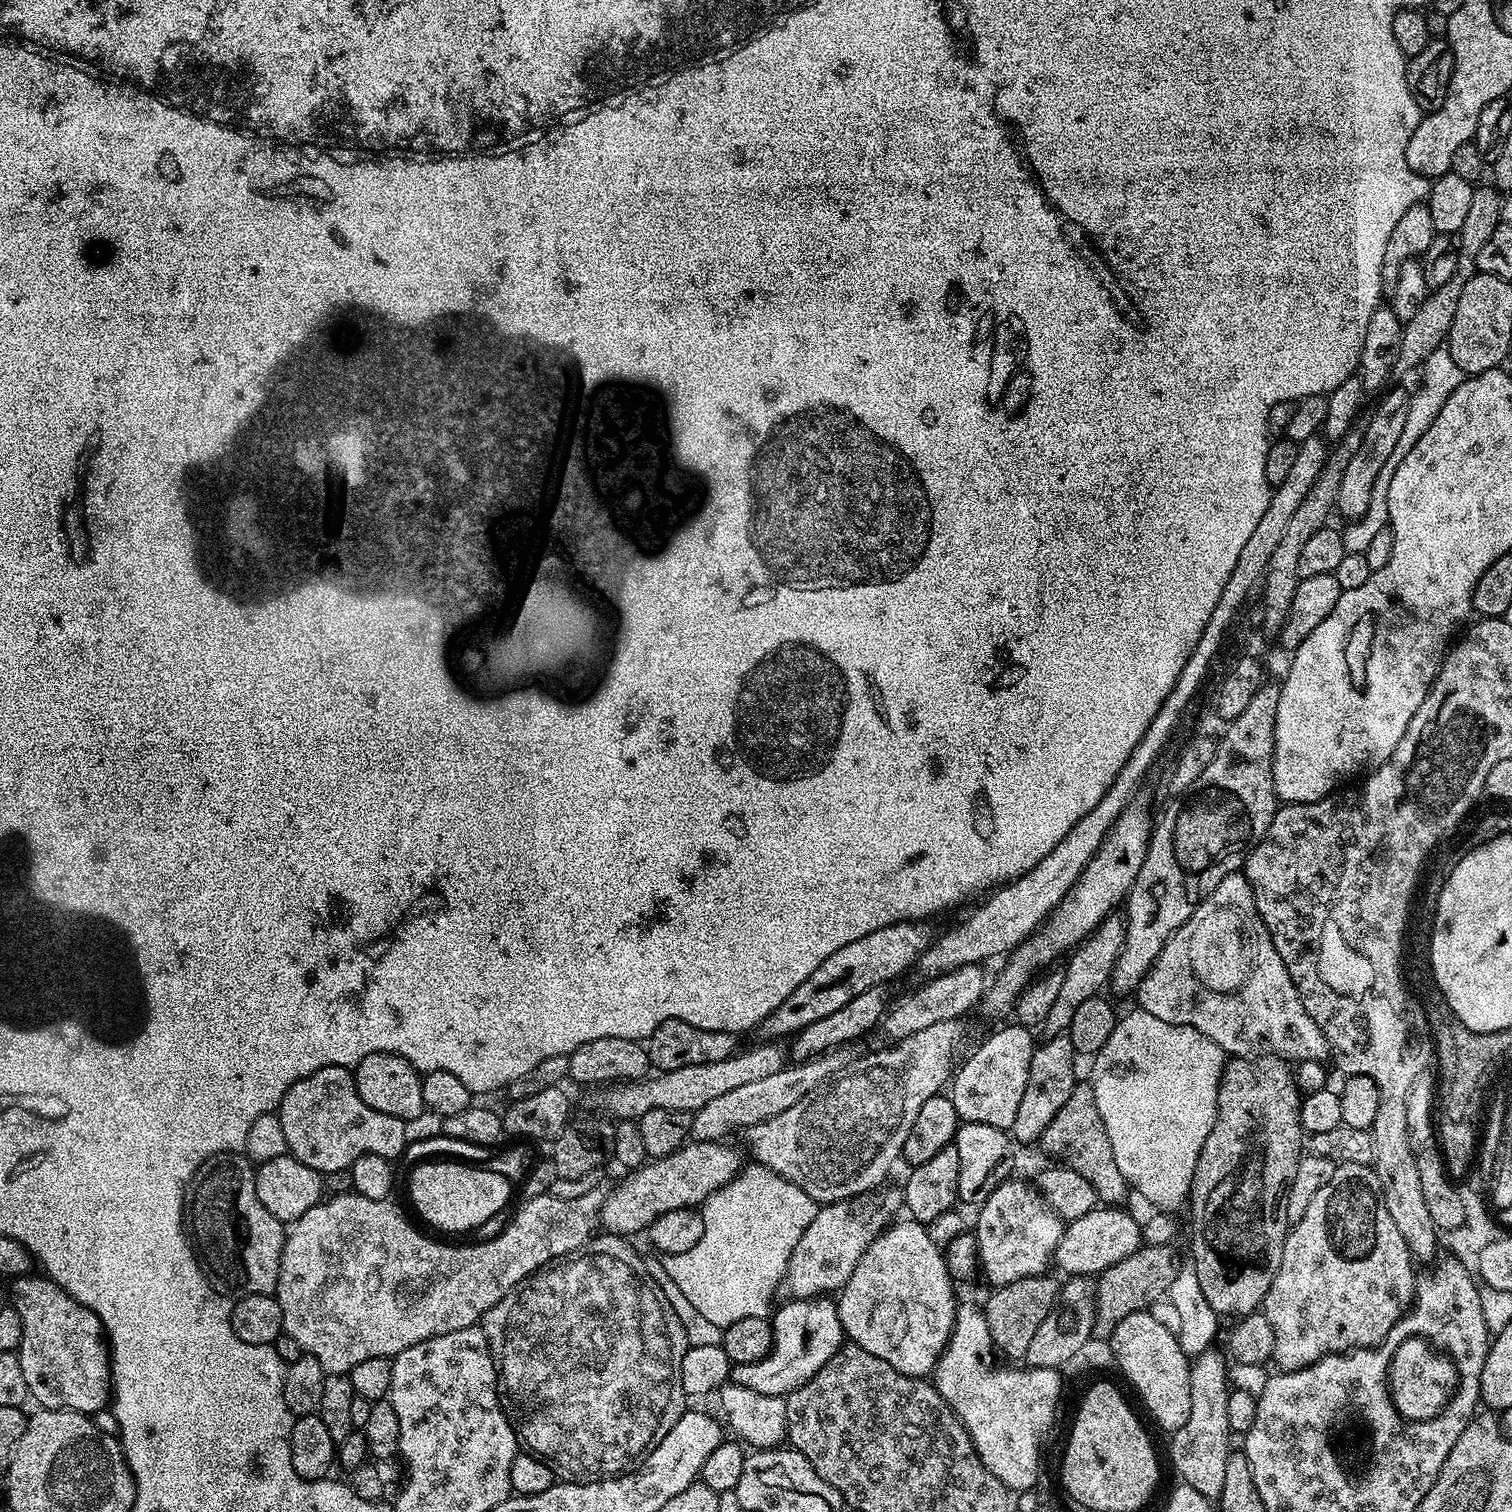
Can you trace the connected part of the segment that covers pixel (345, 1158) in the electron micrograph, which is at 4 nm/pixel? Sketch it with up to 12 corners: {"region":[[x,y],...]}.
{"region":[[326,1066],[290,1086],[288,1152],[321,1174],[362,1154],[395,1161],[405,1121],[366,1106],[355,1075]]}

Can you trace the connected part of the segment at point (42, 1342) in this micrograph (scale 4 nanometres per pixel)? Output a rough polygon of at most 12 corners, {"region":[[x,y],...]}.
{"region":[[43,1274],[17,1276],[18,1355],[40,1408],[107,1409],[100,1319]]}

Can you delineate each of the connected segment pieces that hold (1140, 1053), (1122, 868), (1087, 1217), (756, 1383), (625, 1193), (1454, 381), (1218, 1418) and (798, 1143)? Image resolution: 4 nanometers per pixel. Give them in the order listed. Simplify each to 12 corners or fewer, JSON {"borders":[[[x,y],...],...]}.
{"borders":[[[1133,1010],[1090,1083],[1125,1180],[1175,1213],[1226,1053]],[[1122,810],[1068,896],[1003,961],[979,1011],[1015,1009],[1037,973],[1127,901],[1154,827]],[[1120,1206],[1067,1221],[1055,1267],[1095,1277],[1142,1247]],[[795,1298],[731,1383],[789,1396],[846,1343],[836,1300]],[[692,1140],[649,1159],[604,1197],[598,1224],[632,1238],[696,1208],[746,1160]],[[1447,347],[1422,365],[1424,385],[1406,430],[1374,482],[1364,516],[1343,529],[1345,552],[1364,553],[1388,524],[1394,470],[1466,379]],[[1191,1361],[1190,1418],[1171,1433],[1183,1483],[1215,1501],[1230,1455],[1229,1361]],[[963,1019],[853,1059],[746,1129],[820,1206],[879,1189]]]}

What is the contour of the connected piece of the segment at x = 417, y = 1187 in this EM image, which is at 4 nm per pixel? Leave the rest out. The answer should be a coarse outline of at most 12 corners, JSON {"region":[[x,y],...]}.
{"region":[[420,1162],[408,1180],[432,1228],[468,1232],[514,1184],[472,1162]]}

